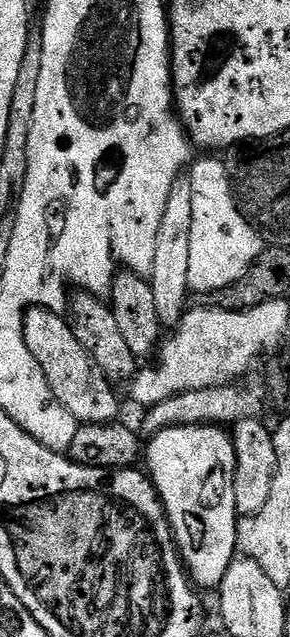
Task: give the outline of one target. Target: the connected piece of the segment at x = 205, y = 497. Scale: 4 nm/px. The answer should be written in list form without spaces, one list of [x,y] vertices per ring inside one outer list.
[[[220,425],[210,426],[176,426],[152,435],[147,442],[147,473],[153,480],[153,487],[161,497],[165,515],[169,518],[169,527],[181,553],[181,560],[194,585],[220,587],[227,568],[235,560],[237,548],[237,523],[239,515],[235,508],[235,450],[232,437],[225,434]]]

